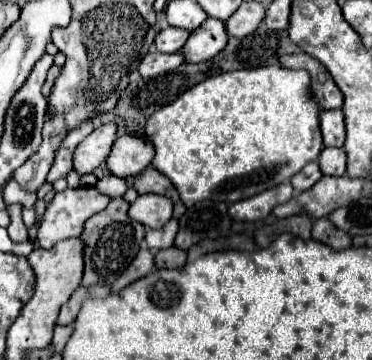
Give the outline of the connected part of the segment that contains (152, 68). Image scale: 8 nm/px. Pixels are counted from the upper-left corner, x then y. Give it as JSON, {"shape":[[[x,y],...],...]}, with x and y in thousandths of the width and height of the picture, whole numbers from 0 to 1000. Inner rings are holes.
{"shape":[[[422,147],[422,153],[390,153],[379,181],[374,181],[374,203],[379,214],[401,219],[449,197],[476,192],[492,175],[492,153],[487,147],[465,147],[465,153],[444,153],[444,147]]]}

